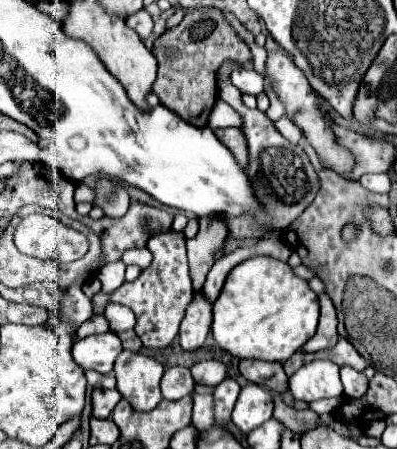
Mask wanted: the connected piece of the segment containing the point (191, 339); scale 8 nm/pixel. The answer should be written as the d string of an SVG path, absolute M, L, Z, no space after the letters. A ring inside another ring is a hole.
M194 293L184 319L180 323L180 345L184 351L196 351L204 345L212 325L212 305L204 299L204 293Z

